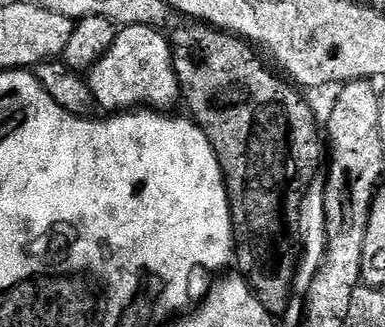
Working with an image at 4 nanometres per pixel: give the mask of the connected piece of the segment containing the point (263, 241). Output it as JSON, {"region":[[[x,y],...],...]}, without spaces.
{"region":[[[186,21],[183,24],[172,35],[174,68],[178,74],[178,83],[182,86],[184,107],[186,103],[190,110],[187,111],[189,118],[208,137],[218,158],[222,176],[226,178],[230,216],[234,222],[237,270],[247,281],[258,278],[262,287],[255,286],[253,292],[266,305],[267,311],[282,311],[289,305],[290,299],[284,292],[274,288],[274,279],[278,279],[280,286],[289,288],[294,282],[294,273],[298,270],[298,222],[302,217],[302,200],[313,184],[310,182],[318,171],[318,165],[324,161],[324,139],[320,134],[320,123],[314,120],[313,109],[297,95],[299,92],[281,74],[273,75],[266,68],[267,60],[245,39],[197,21]]]}

